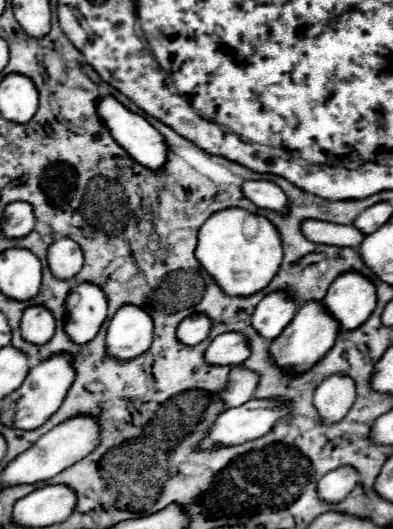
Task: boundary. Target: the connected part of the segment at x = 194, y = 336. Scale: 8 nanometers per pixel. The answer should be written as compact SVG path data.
M190 315L186 317L178 329L176 329L176 339L182 343L182 345L198 345L200 341L204 341L208 337L208 331L210 331L210 323L208 323L208 317L206 315Z

